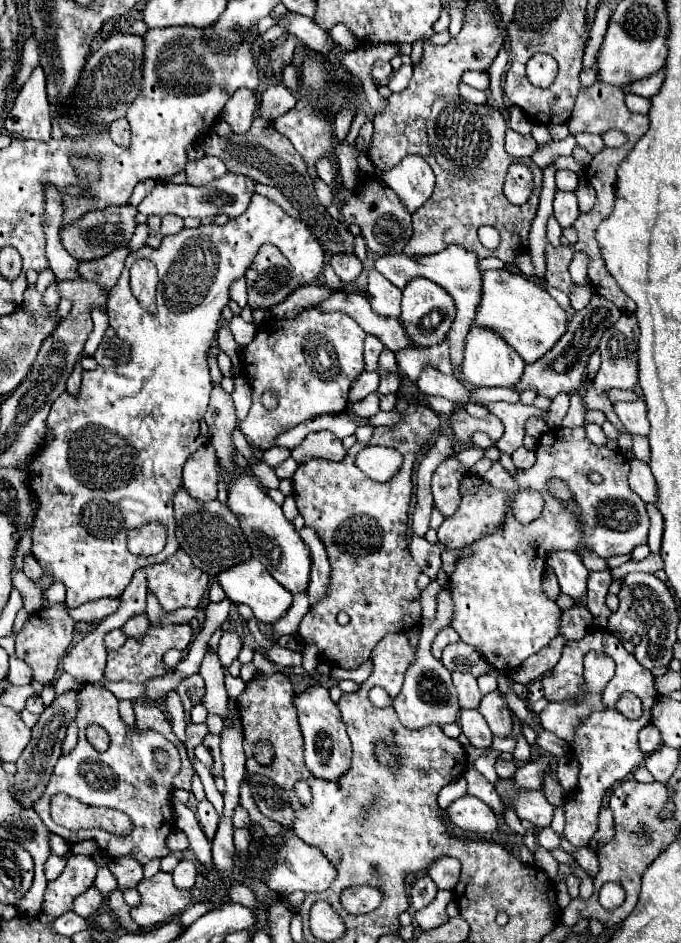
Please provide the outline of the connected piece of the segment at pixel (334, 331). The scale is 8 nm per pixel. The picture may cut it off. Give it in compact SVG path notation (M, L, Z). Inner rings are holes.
M308 309L296 315L294 319L280 321L274 327L264 327L256 333L254 341L242 351L243 375L247 378L252 389L252 405L248 417L240 423L242 433L252 445L262 451L272 447L274 439L286 429L296 427L308 419L320 415L336 415L342 413L348 405L348 391L352 383L364 371L364 337L362 327L344 313L322 313L318 309ZM272 391L278 395L278 407L268 410L262 405L262 393Z

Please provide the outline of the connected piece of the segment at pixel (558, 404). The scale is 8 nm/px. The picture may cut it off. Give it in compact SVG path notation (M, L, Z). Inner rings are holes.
M560 393L553 400L549 408L546 424L550 429L561 427L562 420L568 412L570 397L566 393Z

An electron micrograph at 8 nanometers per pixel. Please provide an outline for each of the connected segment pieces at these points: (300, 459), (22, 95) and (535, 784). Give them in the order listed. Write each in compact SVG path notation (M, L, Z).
M330 431L310 433L298 447L292 449L292 459L296 463L304 463L310 457L324 457L332 461L342 461L346 456L342 442Z
M36 67L24 87L18 91L12 111L6 115L6 129L18 137L48 143L52 139L50 117L46 75L42 67Z
M540 757L534 763L524 763L516 769L512 781L516 789L540 789L542 775L548 769L548 757Z

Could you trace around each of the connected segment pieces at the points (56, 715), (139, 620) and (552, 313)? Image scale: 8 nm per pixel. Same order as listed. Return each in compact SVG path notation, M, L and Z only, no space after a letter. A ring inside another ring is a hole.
M72 689L72 691L66 691L66 693L60 693L56 695L56 699L52 701L52 705L48 705L44 709L44 713L40 715L38 723L32 727L32 739L30 743L26 745L26 749L22 751L20 759L16 761L16 785L14 785L14 793L18 797L18 801L24 805L24 807L30 807L42 793L44 793L44 787L48 785L48 779L52 775L52 769L60 757L60 747L62 747L62 741L66 737L66 729L68 725L74 721L76 717L76 711L78 711L78 695L80 691L78 689Z
M136 615L136 617L132 617L132 619L122 627L122 631L126 633L126 637L128 637L128 639L136 639L136 641L140 641L140 639L146 635L148 629L150 629L150 623L148 623L148 617L146 617L146 615Z
M500 269L482 271L482 297L472 327L484 327L498 333L502 339L508 339L512 349L526 363L534 363L564 335L568 317L566 311L548 295L548 291L542 289L542 285L526 279L524 275Z

